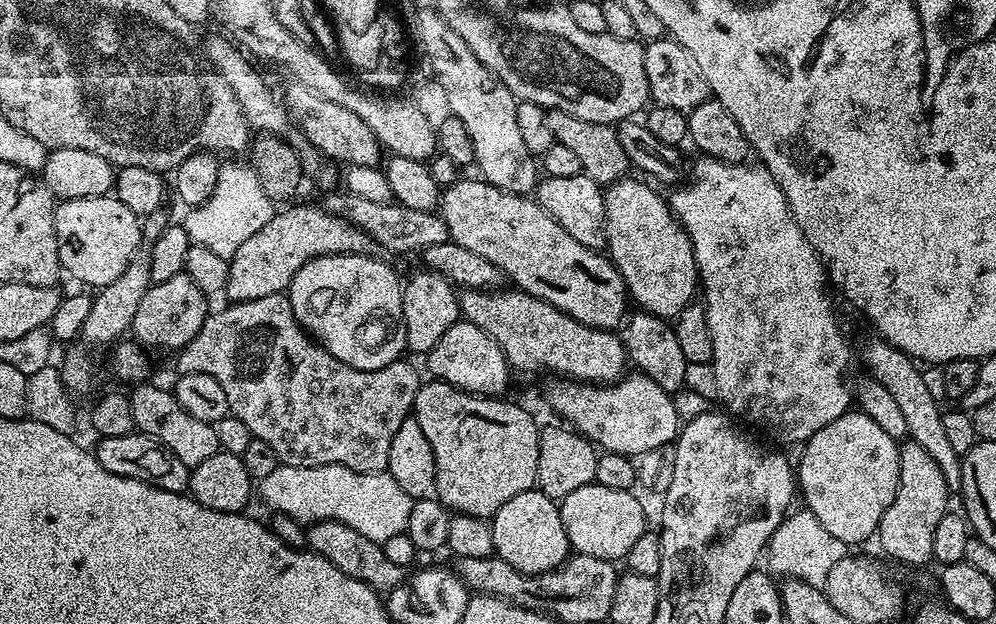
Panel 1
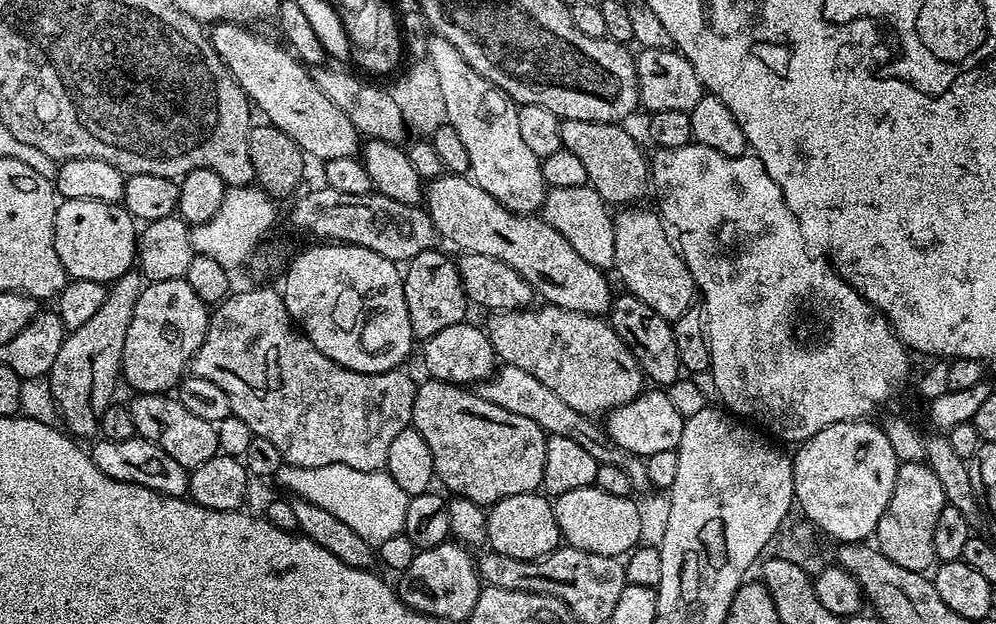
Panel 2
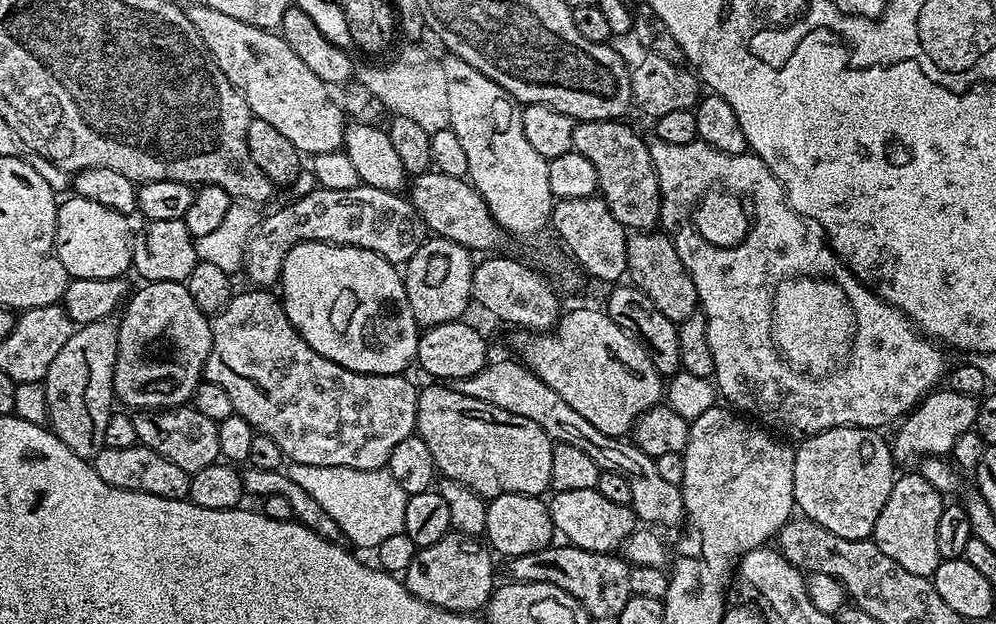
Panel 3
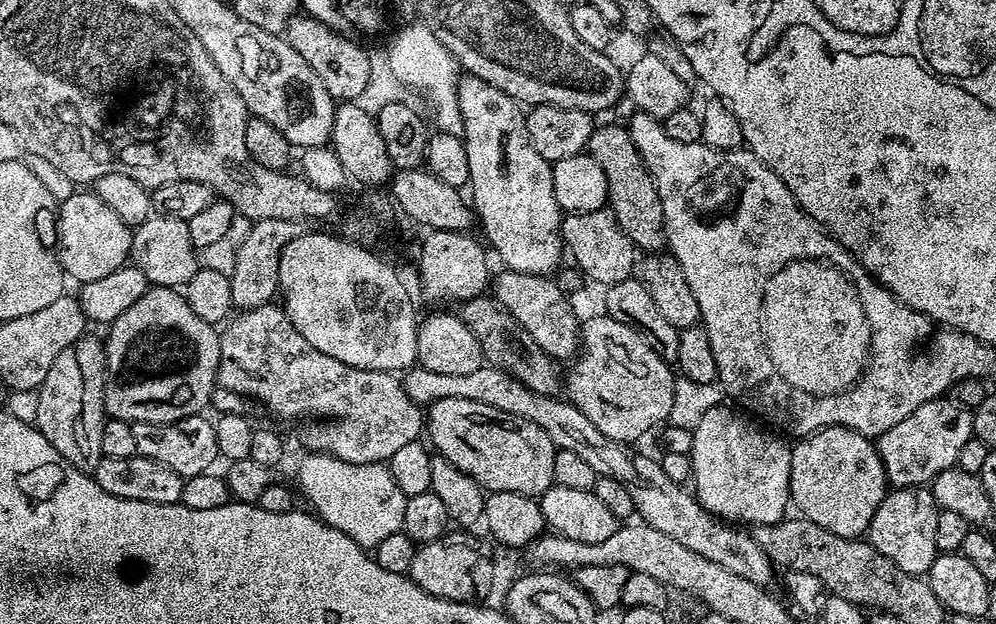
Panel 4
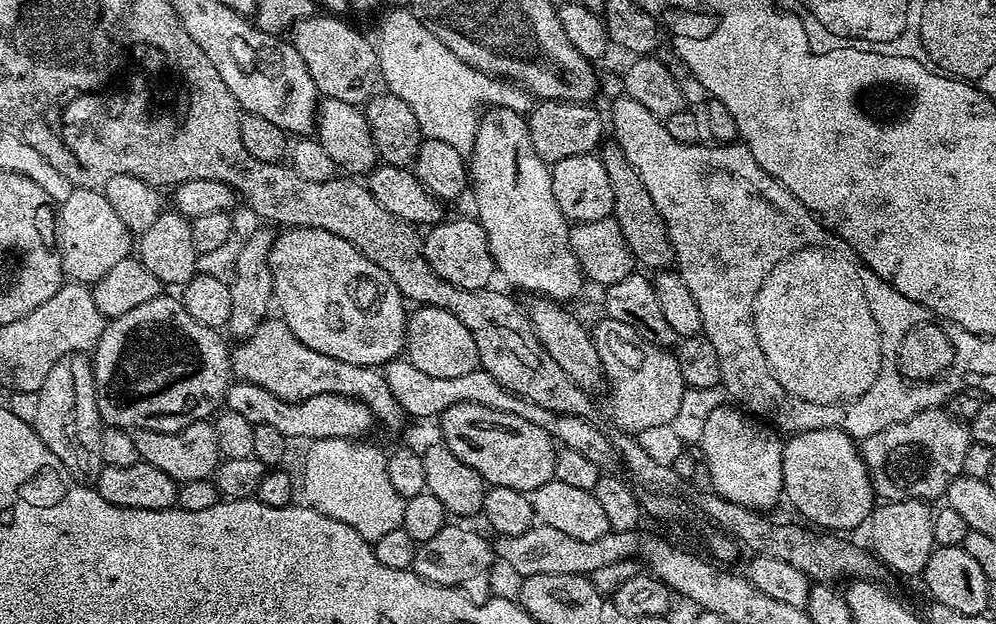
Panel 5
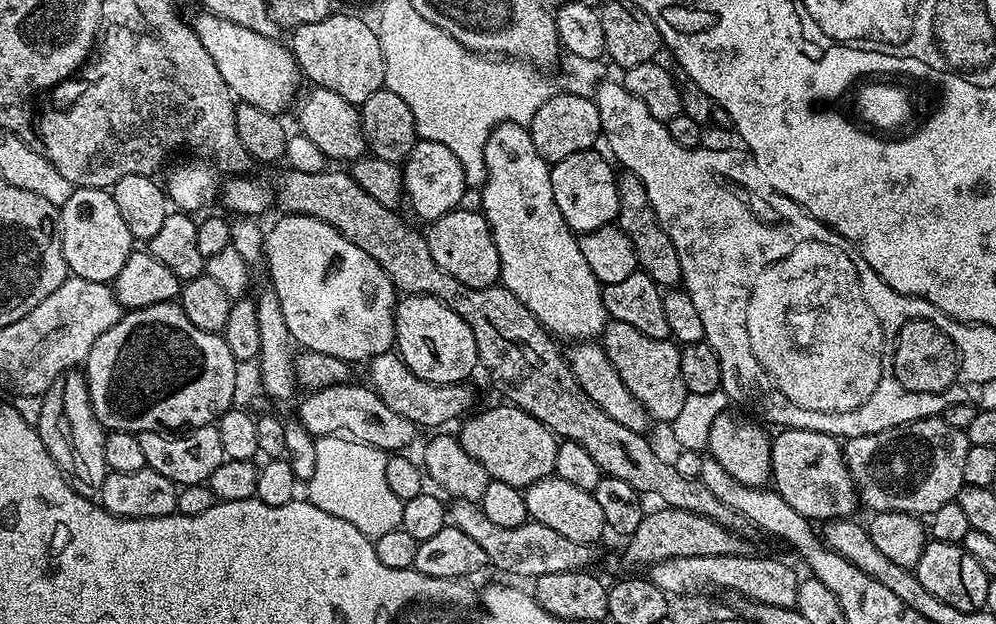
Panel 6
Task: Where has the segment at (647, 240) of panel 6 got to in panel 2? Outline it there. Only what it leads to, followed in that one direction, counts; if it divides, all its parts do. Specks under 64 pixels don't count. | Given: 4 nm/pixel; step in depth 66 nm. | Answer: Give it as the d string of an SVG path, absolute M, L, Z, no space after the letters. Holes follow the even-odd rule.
M561 119L564 148L575 154L586 166L588 184L610 206L632 206L650 189L650 160L640 144L624 129L623 123L603 124Z

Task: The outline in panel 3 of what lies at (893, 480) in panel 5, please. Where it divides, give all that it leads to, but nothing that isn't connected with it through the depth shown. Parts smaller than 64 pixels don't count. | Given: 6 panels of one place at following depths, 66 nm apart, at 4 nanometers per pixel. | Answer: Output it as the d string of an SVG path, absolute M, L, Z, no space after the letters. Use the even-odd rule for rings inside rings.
M947 390L929 392L907 416L903 417L902 423L895 429L896 440L891 441L893 457L897 461L912 460L912 462L928 456L947 457L958 442L958 438L975 429L979 405L980 400L974 396L954 394Z

